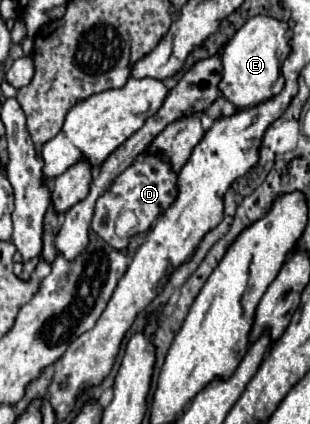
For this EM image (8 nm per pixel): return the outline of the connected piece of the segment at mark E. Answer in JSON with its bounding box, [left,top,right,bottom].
[220,16,290,108]

